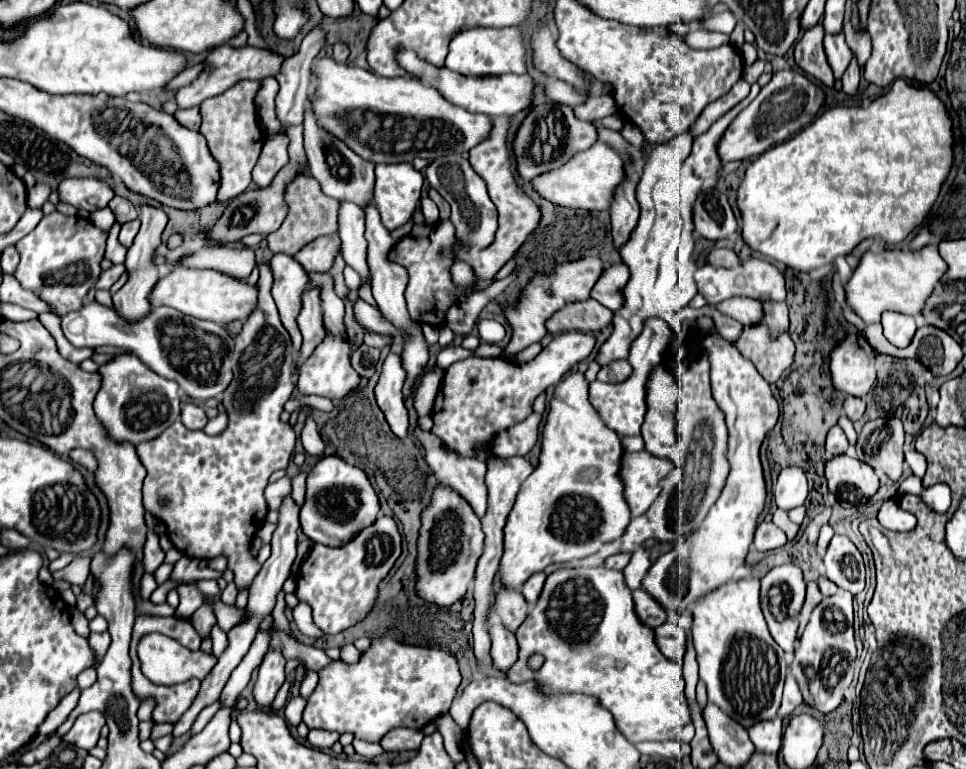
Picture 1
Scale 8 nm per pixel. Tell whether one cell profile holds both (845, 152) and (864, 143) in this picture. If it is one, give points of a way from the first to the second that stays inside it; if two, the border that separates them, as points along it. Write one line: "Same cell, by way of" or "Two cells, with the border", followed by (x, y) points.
Same cell, by way of (855, 145)

